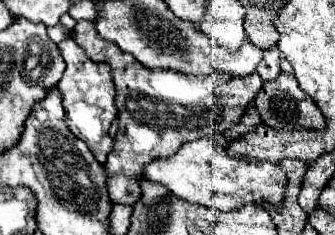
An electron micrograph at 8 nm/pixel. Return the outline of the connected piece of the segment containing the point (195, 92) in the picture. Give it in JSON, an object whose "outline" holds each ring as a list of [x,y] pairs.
{"outline":[[[88,20],[76,24],[72,38],[94,62],[106,62],[112,68],[120,128],[114,140],[114,150],[104,162],[104,170],[108,176],[108,196],[118,204],[134,204],[140,198],[138,178],[142,178],[142,164],[148,164],[154,158],[172,156],[184,142],[216,134],[220,136],[242,118],[264,84],[256,72],[244,78],[234,78],[218,72],[192,76],[178,70],[146,70],[132,54],[122,54],[114,42],[106,42]]]}

